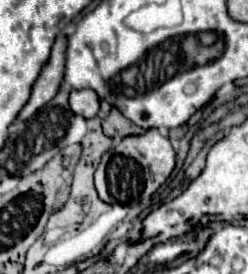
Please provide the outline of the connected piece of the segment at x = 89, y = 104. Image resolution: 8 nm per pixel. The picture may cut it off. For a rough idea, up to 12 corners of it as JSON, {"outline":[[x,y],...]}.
{"outline":[[73,89],[69,105],[87,119],[99,113],[93,89]]}

